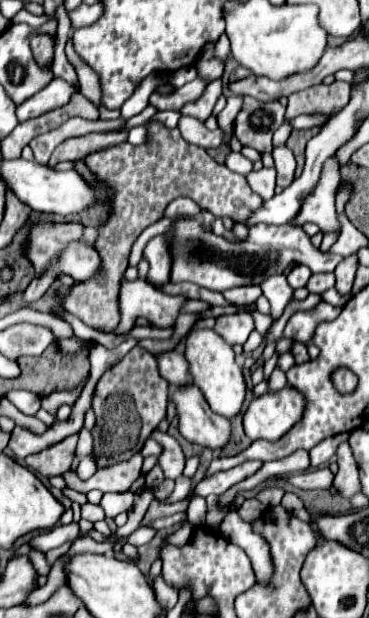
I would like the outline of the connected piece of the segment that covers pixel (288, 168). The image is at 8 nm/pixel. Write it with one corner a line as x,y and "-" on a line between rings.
282,144
272,150
272,156
274,156
274,168
278,172
276,184
282,188
290,186
290,182
294,180
294,168
296,168
296,160
294,160
292,150
286,144

